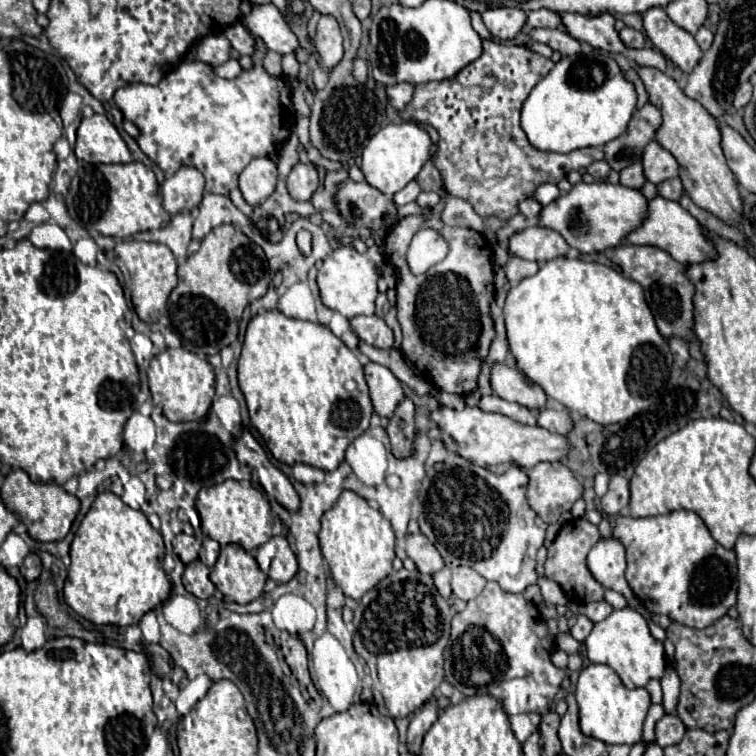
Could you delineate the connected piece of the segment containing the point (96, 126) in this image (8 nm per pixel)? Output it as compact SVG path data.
M93 114L91 118L81 120L77 128L74 154L89 164L121 164L133 160L117 128L109 122L107 116L101 114Z

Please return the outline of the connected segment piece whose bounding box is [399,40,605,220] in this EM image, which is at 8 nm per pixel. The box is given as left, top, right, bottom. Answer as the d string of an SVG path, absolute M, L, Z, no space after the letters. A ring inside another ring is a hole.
M485 40L483 54L475 62L465 66L455 78L417 84L413 100L399 114L403 120L425 122L439 132L439 150L435 168L441 172L443 186L451 196L467 200L481 218L499 216L503 220L509 220L511 216L517 214L517 204L525 198L533 198L535 190L541 184L559 184L563 178L567 178L571 170L587 168L589 164L605 158L605 152L601 148L579 148L567 154L559 154L543 152L529 144L519 124L521 104L525 102L525 96L529 96L529 92L533 90L533 84L537 84L537 80L541 80L541 76L545 76L549 68L553 68L551 58L545 58L525 46L503 46ZM487 158L503 158L505 162L501 166L495 164L493 160L489 162Z

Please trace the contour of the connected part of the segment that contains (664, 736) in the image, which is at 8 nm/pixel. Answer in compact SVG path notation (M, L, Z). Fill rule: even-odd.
M665 714L657 724L655 724L655 742L661 748L679 744L685 736L687 728L685 724L675 716L675 714Z

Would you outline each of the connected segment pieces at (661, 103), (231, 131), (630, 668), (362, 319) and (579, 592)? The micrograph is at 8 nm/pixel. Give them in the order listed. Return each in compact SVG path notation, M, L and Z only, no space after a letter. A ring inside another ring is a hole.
M635 66L635 70L639 72L649 92L651 104L659 106L663 114L663 124L659 126L655 140L677 158L679 178L687 194L691 196L691 200L699 208L717 216L723 224L729 224L729 226L733 226L735 222L741 224L741 192L737 188L733 172L725 164L725 154L719 144L721 130L719 130L717 120L709 116L709 112L705 112L705 108L701 108L697 100L689 100L673 78L665 76L663 72L655 68Z
M257 36L253 40L253 66L243 68L233 80L221 78L209 64L193 60L181 62L155 86L137 82L115 92L113 102L139 128L139 148L167 178L181 166L193 166L205 176L207 192L229 194L237 188L241 170L253 158L273 156L287 140L295 120L291 86L281 76L265 72L263 58L267 48Z
M629 606L613 610L605 620L597 622L585 640L585 648L591 662L607 664L609 668L613 668L627 688L645 686L651 678L661 678L665 672L663 642L651 636L647 620Z
M357 316L351 318L351 326L357 332L357 336L361 340L365 340L367 344L375 346L375 348L383 348L383 350L391 350L395 344L395 334L393 330L385 324L385 320L381 316Z
M575 518L571 522L563 524L557 538L549 546L549 554L547 554L547 562L545 562L545 576L549 580L555 580L563 588L563 592L567 594L567 598L571 602L585 604L585 602L603 600L605 588L593 578L593 574L587 568L587 552L593 548L593 544L599 538L601 538L601 534L595 524L587 522L585 518Z

